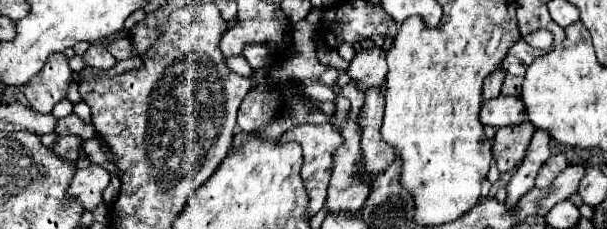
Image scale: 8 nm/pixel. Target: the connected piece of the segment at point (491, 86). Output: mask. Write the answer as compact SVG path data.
M495 70L493 74L489 74L489 78L483 84L483 100L491 100L497 98L501 94L501 84L505 80L505 74L501 70Z

